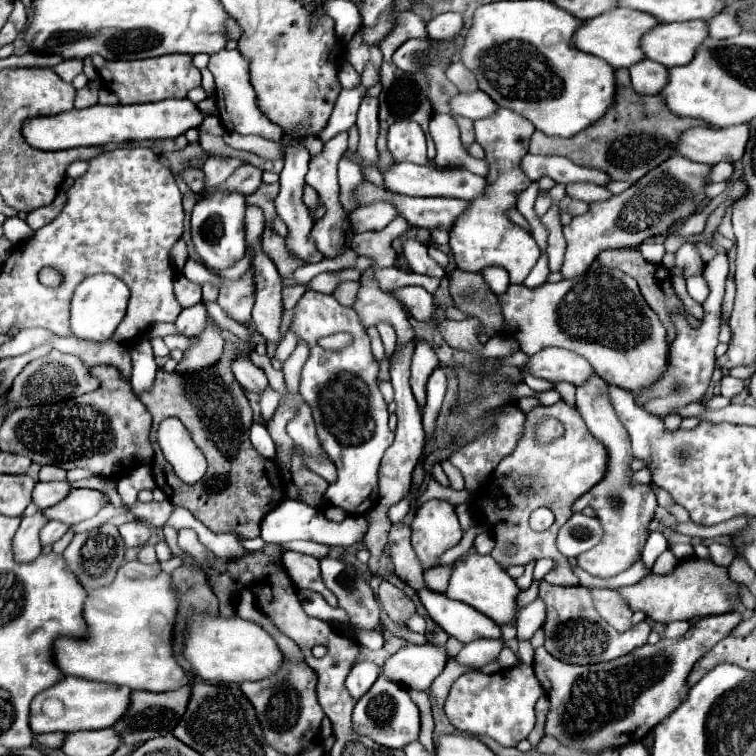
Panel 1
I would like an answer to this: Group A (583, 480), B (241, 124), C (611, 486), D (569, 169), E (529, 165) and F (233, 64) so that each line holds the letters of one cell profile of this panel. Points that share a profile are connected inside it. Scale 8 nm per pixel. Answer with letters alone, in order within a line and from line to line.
A
B F
C
D E

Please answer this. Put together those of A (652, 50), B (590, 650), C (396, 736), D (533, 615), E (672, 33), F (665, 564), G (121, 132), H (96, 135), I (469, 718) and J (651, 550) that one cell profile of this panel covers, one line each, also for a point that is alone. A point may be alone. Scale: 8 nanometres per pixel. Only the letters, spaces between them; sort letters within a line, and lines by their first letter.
A E
B
C
D
F
G H
I
J

